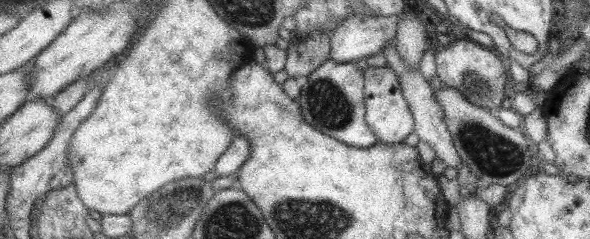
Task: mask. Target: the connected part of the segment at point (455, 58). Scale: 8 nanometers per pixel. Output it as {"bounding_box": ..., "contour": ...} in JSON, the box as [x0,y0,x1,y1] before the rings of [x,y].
{"bounding_box":[433,40,508,113],"contour":[[[452,40],[433,56],[436,75],[446,87],[458,90],[458,93],[472,105],[486,108],[493,113],[500,108],[508,71],[491,48],[483,47],[471,40]]]}

